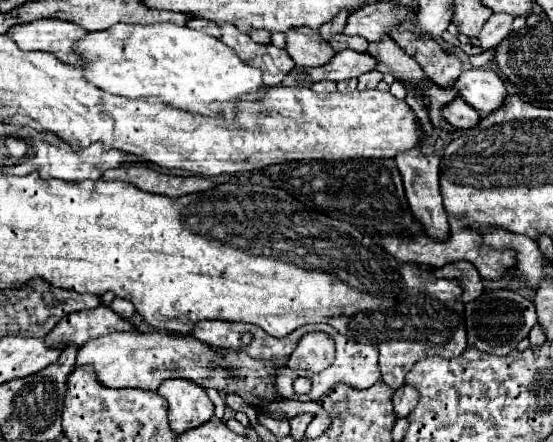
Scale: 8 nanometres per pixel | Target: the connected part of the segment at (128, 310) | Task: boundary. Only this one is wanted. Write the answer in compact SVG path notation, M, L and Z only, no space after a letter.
M113 299L111 301L111 305L109 305L119 317L125 317L125 319L129 319L133 313L135 313L135 307L131 305L131 301L125 301L125 299Z

